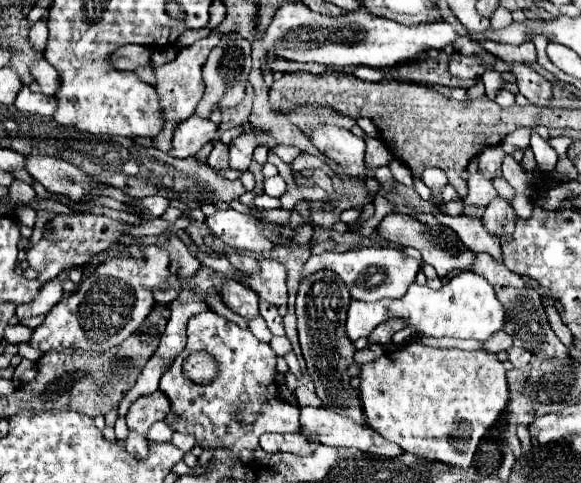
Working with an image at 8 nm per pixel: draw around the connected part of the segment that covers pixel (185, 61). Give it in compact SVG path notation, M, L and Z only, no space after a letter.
M211 33L209 37L205 37L201 41L195 41L191 47L181 49L179 55L171 63L155 69L155 77L157 77L155 89L157 89L159 101L161 101L161 113L165 117L165 125L173 125L173 129L175 129L181 121L189 119L195 113L195 107L197 107L197 103L201 101L201 97L205 93L203 79L201 79L199 71L201 71L205 59L207 59L207 55L211 53L211 49L217 45L219 37L221 35Z

